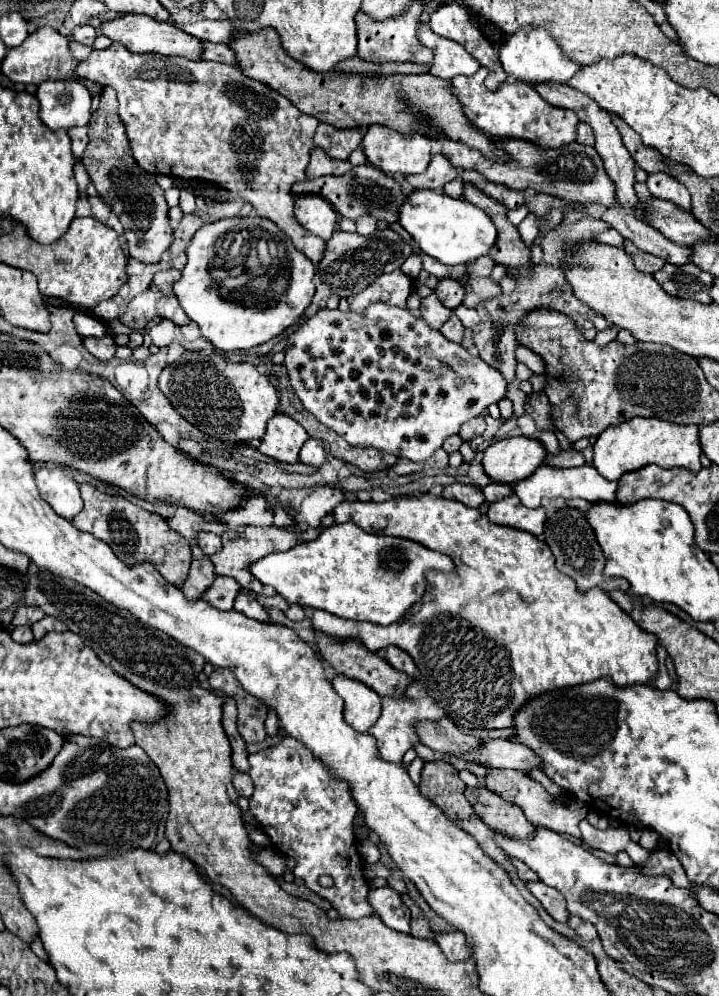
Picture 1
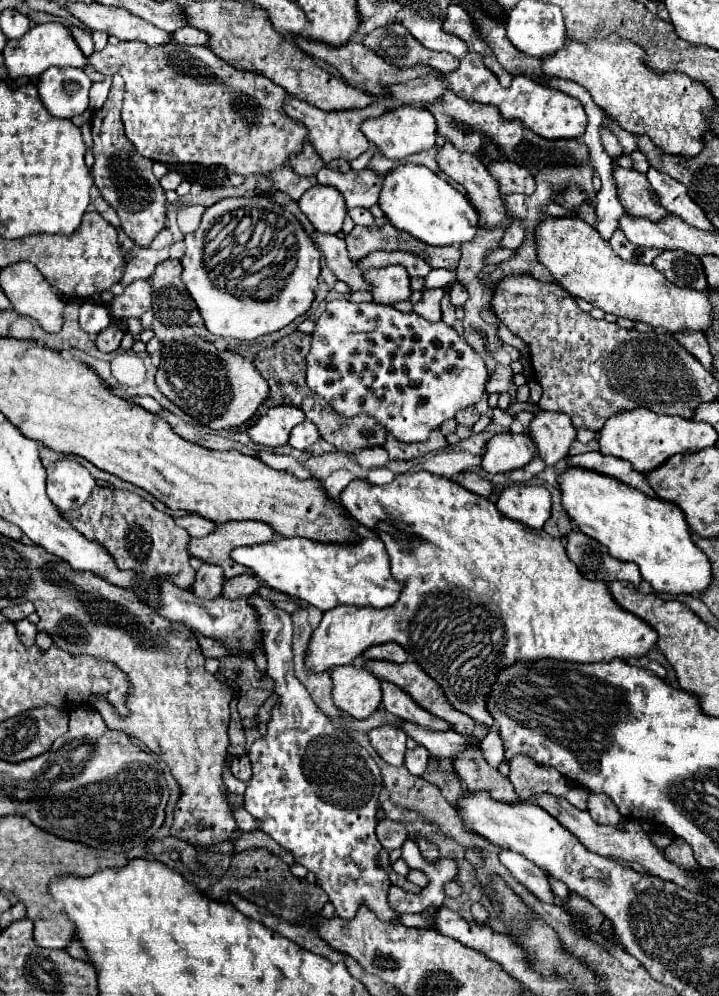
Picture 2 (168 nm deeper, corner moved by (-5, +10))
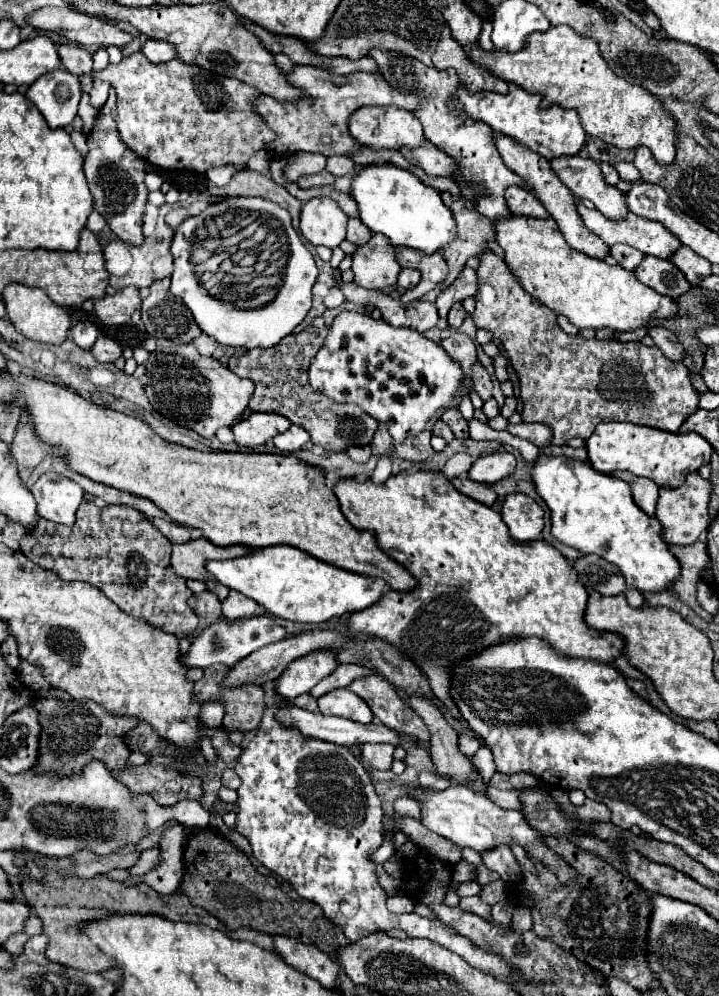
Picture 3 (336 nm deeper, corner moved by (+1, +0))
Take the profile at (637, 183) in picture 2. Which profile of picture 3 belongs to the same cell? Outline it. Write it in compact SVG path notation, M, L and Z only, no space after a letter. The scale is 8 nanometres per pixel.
M558 157L552 159L552 171L578 199L590 199L604 217L614 221L626 217L626 193L604 181L596 161L590 157Z

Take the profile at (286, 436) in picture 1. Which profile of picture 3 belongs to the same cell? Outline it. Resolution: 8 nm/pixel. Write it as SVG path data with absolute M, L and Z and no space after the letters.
M250 413L246 419L236 423L232 427L234 441L240 447L260 447L266 445L270 439L274 439L278 433L284 433L292 423L274 413Z

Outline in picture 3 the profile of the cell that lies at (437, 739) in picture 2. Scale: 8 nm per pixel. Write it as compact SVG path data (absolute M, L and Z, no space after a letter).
M286 707L278 713L278 721L282 725L290 725L290 727L298 727L306 737L314 737L314 739L322 739L322 741L334 741L340 745L356 745L356 743L390 743L394 747L400 747L404 743L404 737L398 731L388 729L382 723L356 723L350 719L342 719L342 717L326 717L322 713L312 713L300 707Z

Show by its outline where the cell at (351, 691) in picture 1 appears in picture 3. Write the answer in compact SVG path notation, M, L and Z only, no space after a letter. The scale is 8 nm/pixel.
M334 689L318 699L318 709L322 715L338 715L344 719L352 719L358 723L370 723L374 715L366 701L362 701L350 689Z

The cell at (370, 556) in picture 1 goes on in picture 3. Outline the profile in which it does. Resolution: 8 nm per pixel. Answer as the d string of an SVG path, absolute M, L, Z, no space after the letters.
M290 545L254 549L244 557L228 561L208 561L206 569L212 571L222 585L254 599L266 611L298 623L324 623L332 617L342 617L344 613L356 613L376 605L382 599L386 585L382 579L350 573L318 561L316 557L310 557L308 553L302 553Z

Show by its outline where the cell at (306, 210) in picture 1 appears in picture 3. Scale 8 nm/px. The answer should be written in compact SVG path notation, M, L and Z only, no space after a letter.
M316 197L302 205L300 231L312 245L336 247L346 239L348 215L330 197Z

